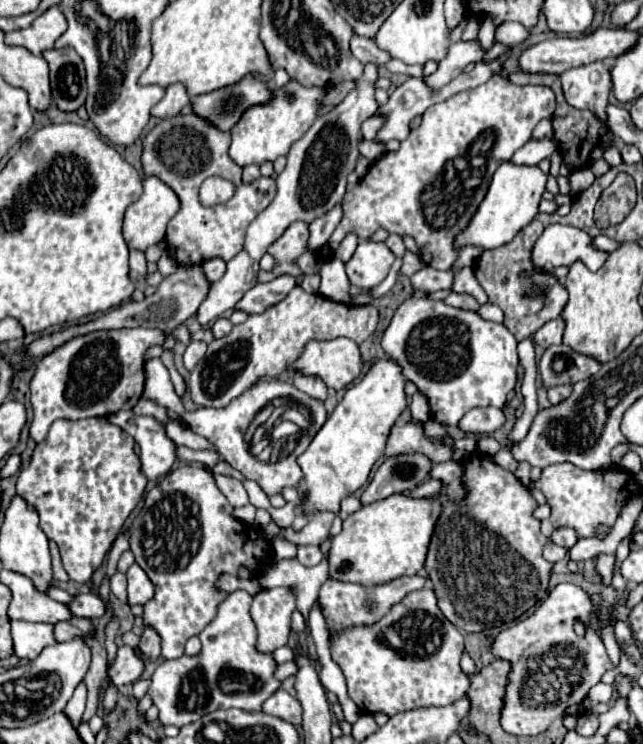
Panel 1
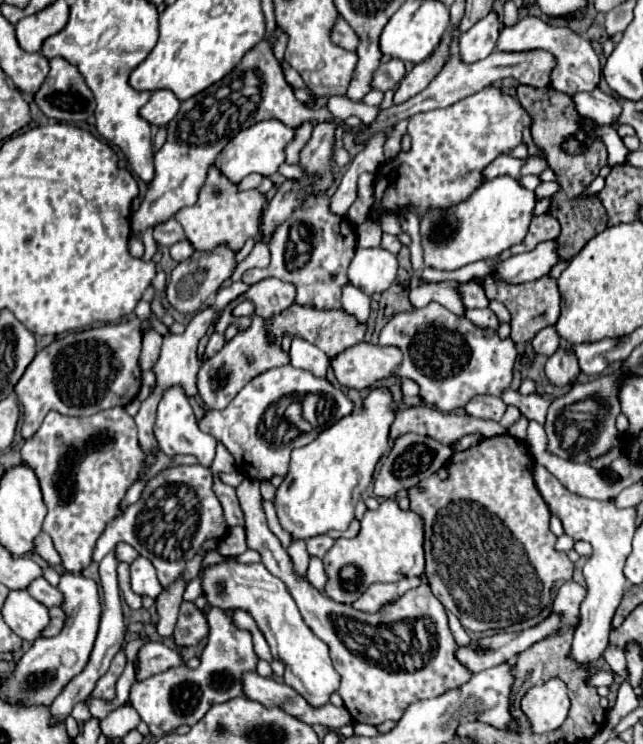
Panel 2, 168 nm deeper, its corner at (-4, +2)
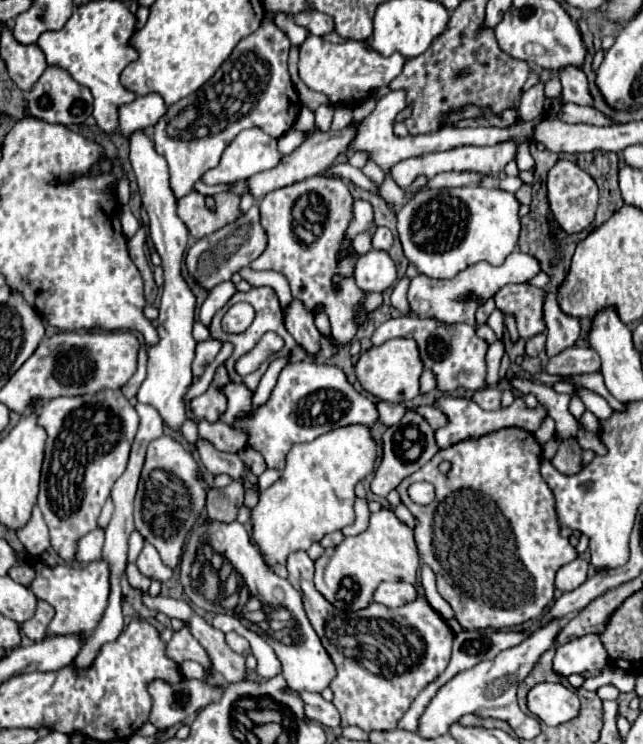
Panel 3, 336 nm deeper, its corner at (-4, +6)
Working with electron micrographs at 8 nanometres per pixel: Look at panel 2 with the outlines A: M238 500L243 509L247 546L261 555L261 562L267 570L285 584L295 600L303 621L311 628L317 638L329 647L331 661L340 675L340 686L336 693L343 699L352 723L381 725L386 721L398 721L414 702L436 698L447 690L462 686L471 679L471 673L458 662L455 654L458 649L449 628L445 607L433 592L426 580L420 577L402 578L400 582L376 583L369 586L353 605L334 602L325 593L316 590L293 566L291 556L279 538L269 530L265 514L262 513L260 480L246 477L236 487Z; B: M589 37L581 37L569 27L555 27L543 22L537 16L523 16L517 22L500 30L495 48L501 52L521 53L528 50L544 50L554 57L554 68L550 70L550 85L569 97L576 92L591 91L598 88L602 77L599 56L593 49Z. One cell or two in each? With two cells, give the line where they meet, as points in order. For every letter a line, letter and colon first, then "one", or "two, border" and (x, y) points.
A: two, border (423, 579), (416, 587), (412, 587), (376, 611), (369, 612), (351, 605)
B: one

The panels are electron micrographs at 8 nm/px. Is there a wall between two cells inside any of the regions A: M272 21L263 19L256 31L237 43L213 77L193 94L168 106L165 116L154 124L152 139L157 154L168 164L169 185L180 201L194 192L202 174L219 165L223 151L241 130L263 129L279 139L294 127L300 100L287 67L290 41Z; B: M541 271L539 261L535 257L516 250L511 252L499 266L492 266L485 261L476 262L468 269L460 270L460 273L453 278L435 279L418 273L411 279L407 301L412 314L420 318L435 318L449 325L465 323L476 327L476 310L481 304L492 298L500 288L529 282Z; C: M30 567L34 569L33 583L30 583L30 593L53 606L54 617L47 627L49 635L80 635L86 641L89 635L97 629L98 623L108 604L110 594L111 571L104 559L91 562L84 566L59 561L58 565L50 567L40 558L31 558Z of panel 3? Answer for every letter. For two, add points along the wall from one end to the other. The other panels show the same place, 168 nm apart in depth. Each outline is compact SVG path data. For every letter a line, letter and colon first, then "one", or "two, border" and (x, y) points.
A: one
B: one
C: one

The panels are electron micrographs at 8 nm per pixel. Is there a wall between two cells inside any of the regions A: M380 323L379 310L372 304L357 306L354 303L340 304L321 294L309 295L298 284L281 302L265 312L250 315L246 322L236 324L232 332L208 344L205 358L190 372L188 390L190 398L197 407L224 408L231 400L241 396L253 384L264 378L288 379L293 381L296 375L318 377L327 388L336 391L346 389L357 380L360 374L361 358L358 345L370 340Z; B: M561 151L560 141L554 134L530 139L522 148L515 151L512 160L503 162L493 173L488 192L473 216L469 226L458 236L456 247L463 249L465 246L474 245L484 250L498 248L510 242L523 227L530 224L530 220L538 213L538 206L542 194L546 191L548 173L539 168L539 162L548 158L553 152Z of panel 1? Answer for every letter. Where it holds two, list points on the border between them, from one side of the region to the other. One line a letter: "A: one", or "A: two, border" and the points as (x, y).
A: two, border (357, 345), (348, 337), (343, 336), (332, 339), (311, 338), (281, 371), (278, 377)
B: two, border (509, 161), (524, 164), (538, 165)

